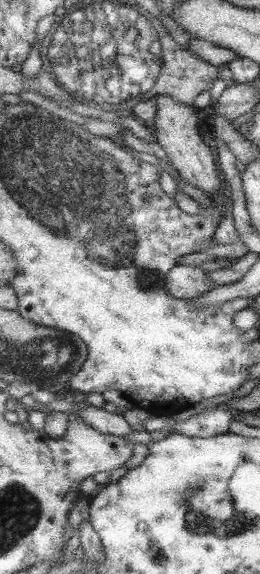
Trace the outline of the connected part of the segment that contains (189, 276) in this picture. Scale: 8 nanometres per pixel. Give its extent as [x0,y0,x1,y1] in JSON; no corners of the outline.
[168,265,216,299]

